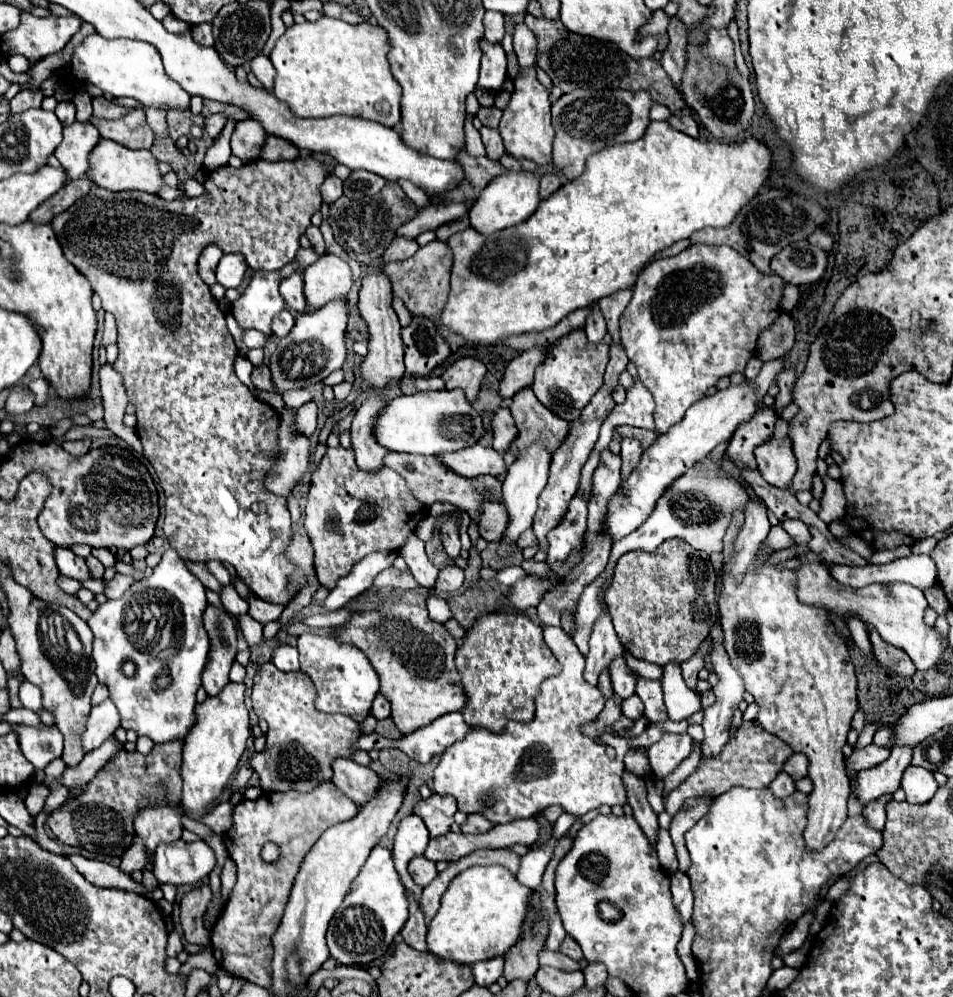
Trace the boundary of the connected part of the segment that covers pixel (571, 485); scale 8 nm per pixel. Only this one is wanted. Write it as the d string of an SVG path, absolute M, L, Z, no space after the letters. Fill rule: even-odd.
M611 344L611 360L607 364L607 370L605 370L605 382L601 386L601 390L591 398L591 402L585 406L583 414L571 422L571 432L567 436L567 440L563 442L563 446L553 454L553 460L551 460L551 466L549 466L549 478L547 478L547 486L543 488L543 492L539 494L539 508L537 508L537 514L533 518L533 530L535 530L535 536L539 540L539 548L547 550L545 546L545 534L549 530L553 530L553 526L557 526L557 522L561 522L561 518L565 516L565 510L571 502L571 498L575 496L577 492L577 484L579 484L579 474L581 474L581 468L583 464L587 462L589 458L589 452L595 448L595 442L599 438L599 430L601 430L601 424L605 422L605 418L609 416L609 412L613 410L615 406L615 400L613 400L613 388L619 384L619 374L625 370L627 366L627 354L623 350L623 346L619 344Z

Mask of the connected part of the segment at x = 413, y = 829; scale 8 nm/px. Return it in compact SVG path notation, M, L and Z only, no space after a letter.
M411 814L399 822L397 834L395 834L395 850L393 850L395 868L405 884L405 889L413 894L418 904L420 904L423 889L417 886L409 876L407 864L411 858L421 856L425 852L427 842L429 842L429 832L427 832L425 824L421 822L421 818Z

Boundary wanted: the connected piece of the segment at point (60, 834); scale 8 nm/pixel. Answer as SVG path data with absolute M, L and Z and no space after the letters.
M179 740L171 744L153 746L151 754L143 756L139 752L127 752L121 748L99 772L97 776L83 786L83 792L69 796L67 802L49 814L47 826L57 836L59 842L67 846L85 848L99 854L117 854L121 856L135 838L133 820L141 806L147 804L145 794L157 786L175 778L175 804L181 802L181 748Z

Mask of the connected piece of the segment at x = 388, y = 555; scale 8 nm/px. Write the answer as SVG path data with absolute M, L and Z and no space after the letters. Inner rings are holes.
M371 552L371 554L367 554L367 558L357 562L353 566L353 570L335 584L335 588L329 592L329 596L325 600L325 608L329 612L339 610L351 598L355 598L363 590L371 588L375 576L379 572L383 572L385 568L391 568L395 558L397 558L397 552Z

